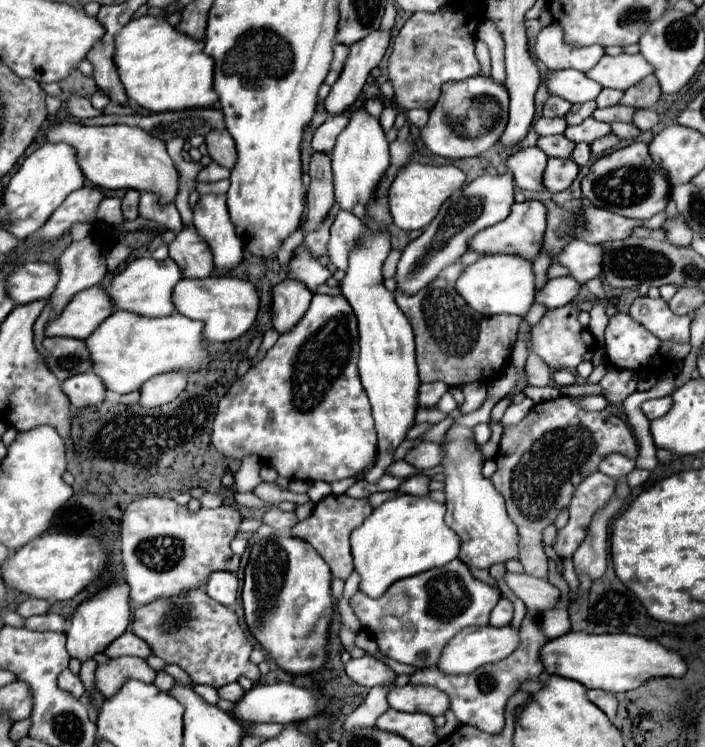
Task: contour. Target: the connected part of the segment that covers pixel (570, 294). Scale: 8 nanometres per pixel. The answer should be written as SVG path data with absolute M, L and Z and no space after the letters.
M572 276L566 278L552 278L542 288L542 292L536 294L536 302L548 306L548 308L560 308L564 304L570 304L578 298L582 284L574 280Z

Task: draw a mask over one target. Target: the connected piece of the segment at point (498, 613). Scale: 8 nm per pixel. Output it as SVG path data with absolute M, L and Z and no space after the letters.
M502 594L500 596L500 602L494 606L492 610L492 616L490 616L490 626L494 628L502 628L502 626L508 626L510 620L514 616L514 604Z

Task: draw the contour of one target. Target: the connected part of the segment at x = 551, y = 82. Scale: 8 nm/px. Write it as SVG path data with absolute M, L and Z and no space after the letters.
M548 70L544 84L552 96L560 96L570 104L596 100L596 96L602 90L600 84L596 84L594 80L588 80L586 74L576 70Z

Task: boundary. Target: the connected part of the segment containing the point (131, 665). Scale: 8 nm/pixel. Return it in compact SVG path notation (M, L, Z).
M122 656L122 658L110 658L104 664L98 664L96 668L96 690L104 694L104 698L114 696L114 692L130 678L152 682L156 678L156 672L146 664L146 660L136 656Z

